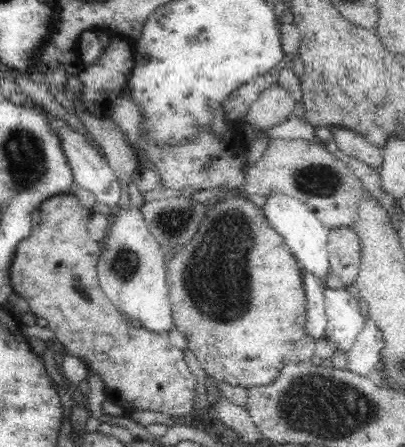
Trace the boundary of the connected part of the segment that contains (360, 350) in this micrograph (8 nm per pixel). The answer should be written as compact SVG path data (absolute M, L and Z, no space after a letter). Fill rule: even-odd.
M366 319L363 331L346 351L347 358L342 367L353 375L375 378L382 347L383 340L380 331L375 327L373 320Z

